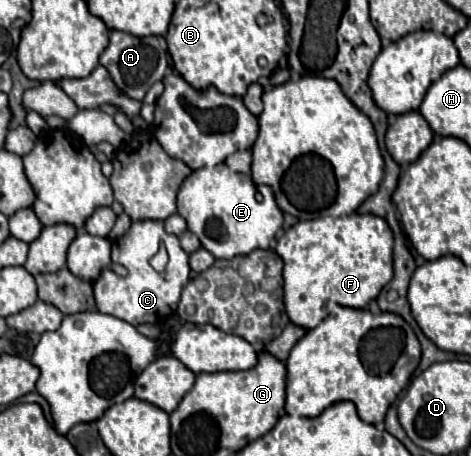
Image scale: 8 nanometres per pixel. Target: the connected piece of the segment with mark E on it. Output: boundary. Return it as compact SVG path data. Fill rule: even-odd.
M225 163L193 171L177 193L177 213L199 237L201 245L217 259L247 255L255 249L269 249L271 239L283 225L283 213L273 199L269 185L255 185L249 175L231 171Z

